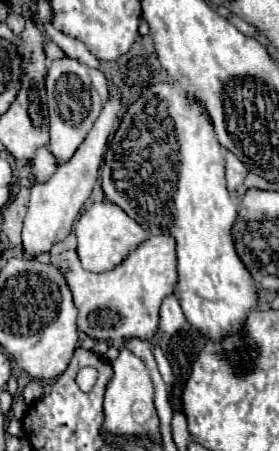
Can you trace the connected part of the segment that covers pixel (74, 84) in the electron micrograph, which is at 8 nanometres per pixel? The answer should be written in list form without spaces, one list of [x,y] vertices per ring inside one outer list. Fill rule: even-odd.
[[[63,57],[59,61],[53,61],[47,69],[47,107],[49,107],[49,119],[51,119],[51,139],[49,139],[49,151],[59,163],[67,163],[71,155],[77,151],[77,147],[83,143],[87,131],[93,127],[95,119],[99,117],[103,103],[107,101],[109,87],[107,79],[101,71],[91,69],[75,59]]]

